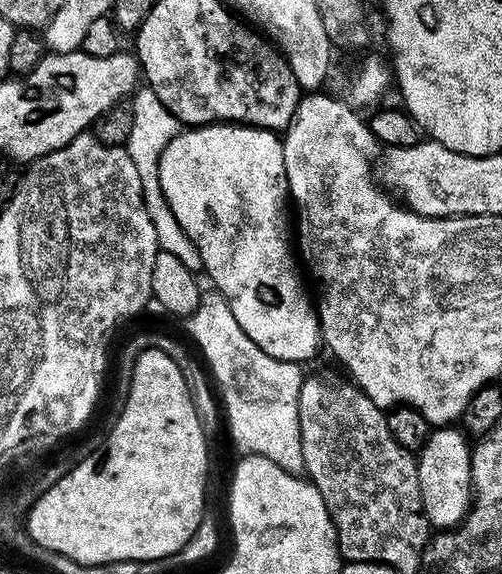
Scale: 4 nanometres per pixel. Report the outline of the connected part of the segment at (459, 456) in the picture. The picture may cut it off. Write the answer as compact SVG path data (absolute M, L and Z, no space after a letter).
M448 425L427 436L417 455L419 464L419 492L423 498L422 512L435 529L458 527L471 508L471 453L468 436L458 426Z

